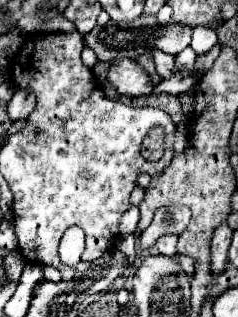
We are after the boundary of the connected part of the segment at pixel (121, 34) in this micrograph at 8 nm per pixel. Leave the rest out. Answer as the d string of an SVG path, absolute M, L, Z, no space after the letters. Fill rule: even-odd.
M140 16L138 20L130 22L130 24L114 24L108 22L106 26L96 26L86 38L84 44L90 46L98 60L112 60L112 58L138 58L140 54L146 54L150 48L160 48L166 54L180 54L186 46L190 46L190 36L192 36L192 28L182 24L182 22L170 22L168 26L162 26L156 22L156 16Z

